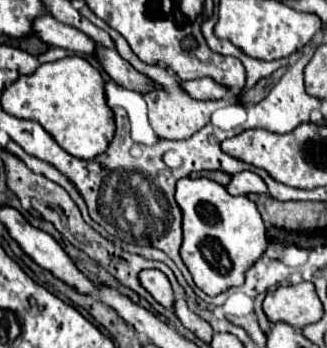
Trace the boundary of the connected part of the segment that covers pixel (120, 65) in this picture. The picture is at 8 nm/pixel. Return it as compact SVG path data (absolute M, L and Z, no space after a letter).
M101 44L95 46L95 56L99 60L99 64L103 66L103 70L123 88L127 90L137 90L137 92L147 92L153 88L153 84L139 72L135 72L135 68L123 60L117 50L113 48L105 48Z

